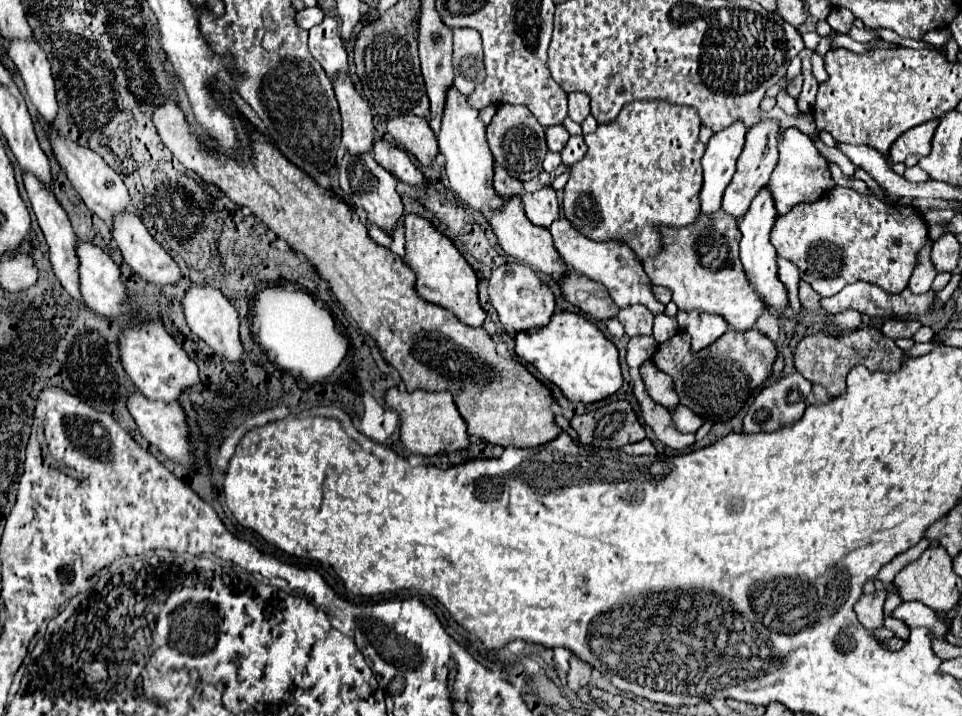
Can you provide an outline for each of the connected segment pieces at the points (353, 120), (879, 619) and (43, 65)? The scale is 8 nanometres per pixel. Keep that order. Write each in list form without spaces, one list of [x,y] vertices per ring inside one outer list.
[[[342,74],[334,84],[336,100],[342,114],[342,142],[340,146],[350,154],[370,152],[374,148],[374,116],[362,96],[354,90],[350,76]]]
[[[890,584],[890,588],[884,588],[880,592],[864,594],[858,600],[858,604],[854,606],[854,612],[856,612],[858,620],[860,620],[860,624],[866,630],[874,632],[874,630],[878,630],[878,628],[884,626],[884,602],[886,602],[886,598],[888,598],[890,592],[892,594],[898,594],[896,584]]]
[[[14,40],[8,46],[8,54],[24,78],[26,92],[32,104],[42,114],[44,122],[54,124],[58,118],[56,84],[54,84],[54,76],[50,72],[50,64],[46,60],[44,50],[36,42]]]

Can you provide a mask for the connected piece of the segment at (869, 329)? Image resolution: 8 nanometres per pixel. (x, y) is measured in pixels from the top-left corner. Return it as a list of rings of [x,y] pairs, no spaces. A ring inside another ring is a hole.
[[[866,326],[852,334],[842,334],[842,336],[828,336],[828,334],[806,336],[800,340],[794,354],[796,370],[812,384],[824,386],[832,398],[838,398],[846,392],[846,376],[854,366],[862,364],[870,372],[876,372],[876,370],[896,372],[898,368],[902,368],[904,360],[906,360],[904,350],[900,350],[892,338],[884,336],[882,330],[874,326]]]

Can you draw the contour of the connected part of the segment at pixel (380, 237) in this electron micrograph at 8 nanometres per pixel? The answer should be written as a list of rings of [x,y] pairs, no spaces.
[[[368,222],[368,236],[376,242],[376,244],[380,244],[380,246],[384,246],[384,248],[388,248],[390,246],[390,236],[384,232],[384,230],[380,230],[378,226],[374,226],[374,224],[370,224]]]

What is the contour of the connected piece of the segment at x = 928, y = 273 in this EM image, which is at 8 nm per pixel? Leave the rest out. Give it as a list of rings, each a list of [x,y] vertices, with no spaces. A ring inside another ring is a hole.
[[[926,240],[926,244],[920,248],[918,252],[918,264],[910,276],[910,290],[920,294],[920,292],[926,292],[930,290],[934,278],[936,278],[936,268],[932,264],[932,258],[930,258],[930,252],[932,252],[932,240]]]

